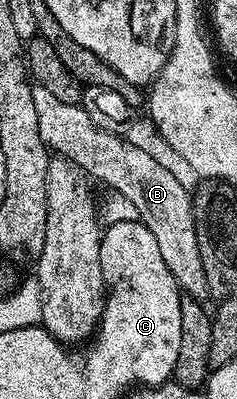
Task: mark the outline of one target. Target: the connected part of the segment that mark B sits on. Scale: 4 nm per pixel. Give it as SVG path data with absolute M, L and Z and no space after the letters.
M34 85L34 102L40 139L44 139L51 154L77 165L87 178L103 181L108 188L123 193L125 204L138 212L135 213L137 220L152 231L156 247L160 247L160 255L164 255L164 263L179 290L195 299L209 298L210 288L200 259L200 243L196 239L191 190L181 185L168 166L161 166L152 155L134 147L125 136L98 129L81 104L60 103L56 95L39 85Z

